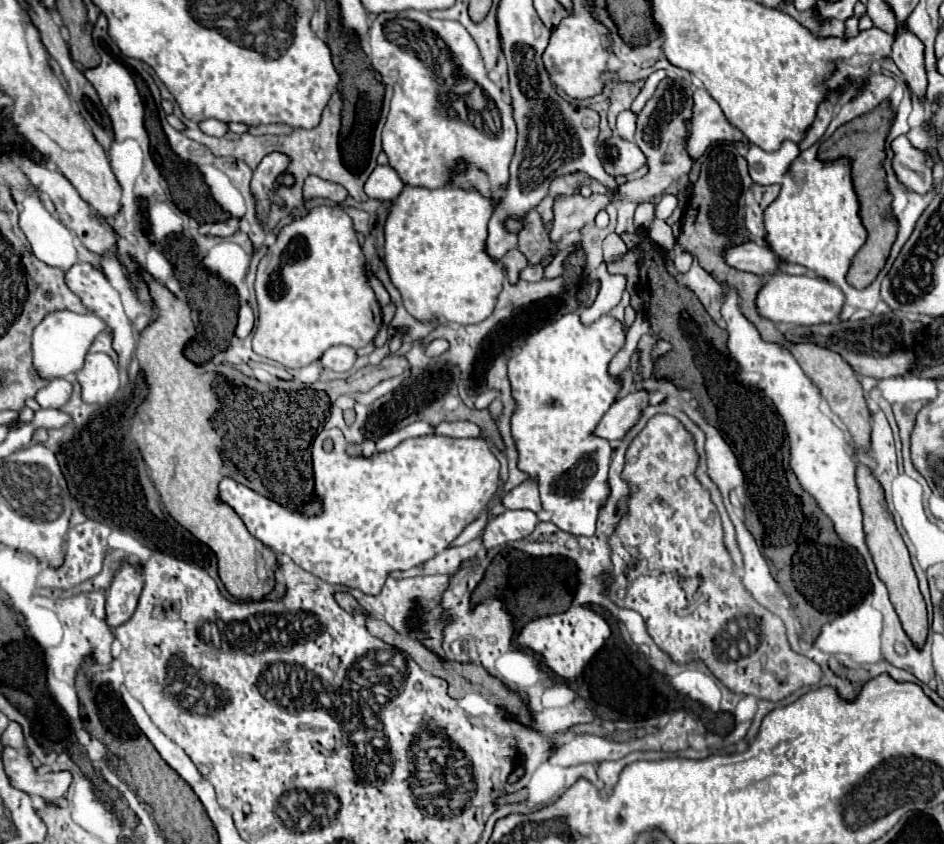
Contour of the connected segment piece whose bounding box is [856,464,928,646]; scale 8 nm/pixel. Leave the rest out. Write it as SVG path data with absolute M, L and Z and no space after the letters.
M860 464L858 472L856 472L856 480L858 480L858 490L860 490L860 504L864 510L864 532L866 532L866 542L870 548L870 554L876 562L878 568L878 576L882 578L882 582L888 586L890 592L890 602L896 608L896 614L900 616L900 622L906 630L906 634L912 638L912 642L916 646L922 646L928 634L928 620L926 620L926 604L922 600L922 594L918 590L918 580L916 574L912 570L910 564L910 554L906 544L902 542L902 536L898 534L892 514L886 508L884 502L884 492L880 488L880 484L872 478L868 466Z

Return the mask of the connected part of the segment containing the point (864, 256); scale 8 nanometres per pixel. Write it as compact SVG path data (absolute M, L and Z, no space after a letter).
M884 100L874 110L840 126L826 142L820 144L820 152L818 152L822 160L836 160L840 156L852 158L854 186L856 186L856 192L858 192L858 198L862 204L862 208L860 208L862 222L868 230L868 240L860 248L860 252L854 256L850 272L848 272L848 282L854 288L866 288L874 282L878 272L884 268L890 248L898 236L898 224L892 216L892 194L886 186L886 170L884 170L884 158L886 158L884 142L888 138L892 120L894 120L894 112L890 108L890 100Z

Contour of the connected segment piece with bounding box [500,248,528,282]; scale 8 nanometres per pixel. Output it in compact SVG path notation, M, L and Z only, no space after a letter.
M514 248L514 252L508 252L500 262L502 262L502 268L504 268L504 272L506 272L506 278L508 278L510 282L516 282L520 270L528 264L528 260L526 260L526 258L522 256L522 252L516 250L516 248Z

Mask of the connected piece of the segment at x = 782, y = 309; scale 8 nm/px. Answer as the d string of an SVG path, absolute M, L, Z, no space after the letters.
M778 272L774 276L768 276L764 286L758 292L756 306L760 316L782 322L782 324L798 324L798 326L812 326L812 324L828 324L834 322L844 306L844 292L830 284L826 278L820 276L792 276Z

